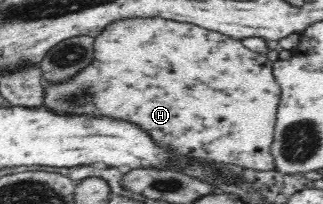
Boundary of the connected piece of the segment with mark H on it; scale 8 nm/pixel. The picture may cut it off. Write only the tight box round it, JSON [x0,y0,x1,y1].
[43,16,281,170]

